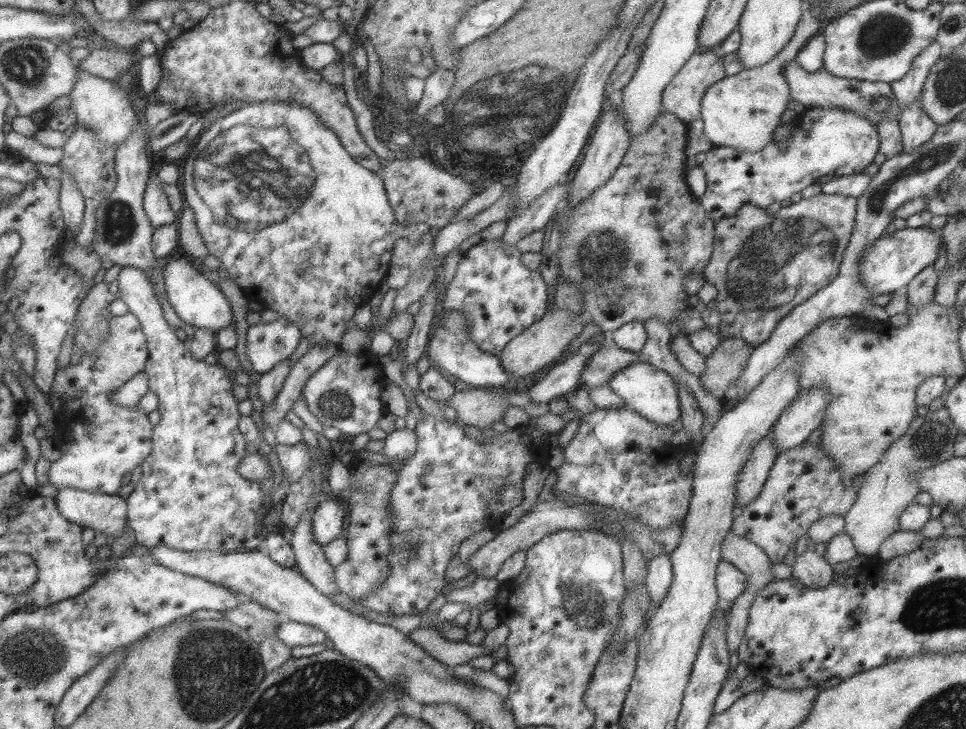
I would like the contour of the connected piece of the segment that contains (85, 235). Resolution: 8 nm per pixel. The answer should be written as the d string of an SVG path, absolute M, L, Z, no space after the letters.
M75 123L74 130L62 146L62 158L58 163L61 168L65 169L77 183L79 190L84 198L84 211L82 214L82 223L80 224L77 234L73 236L79 246L86 247L91 244L94 238L95 228L95 211L105 200L107 195L115 188L116 172L114 169L114 155L116 146L104 143L98 139L98 136L83 123Z

